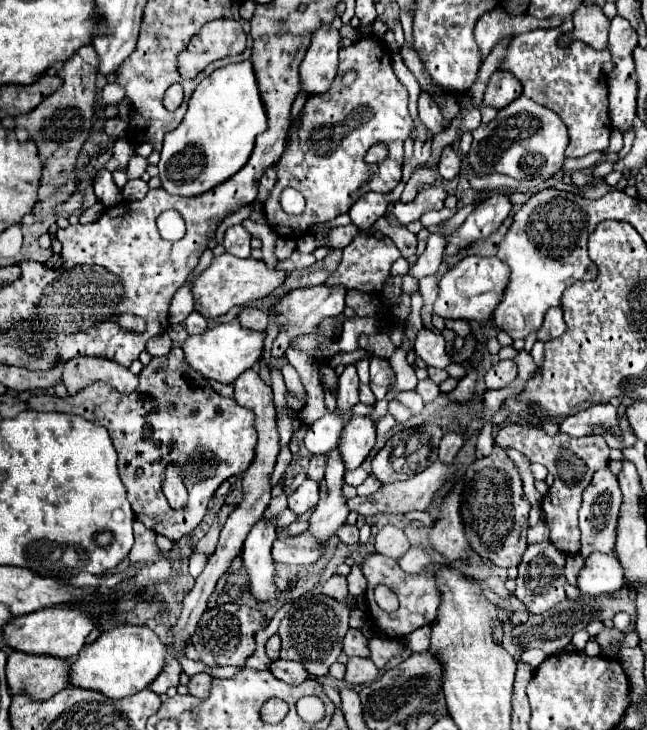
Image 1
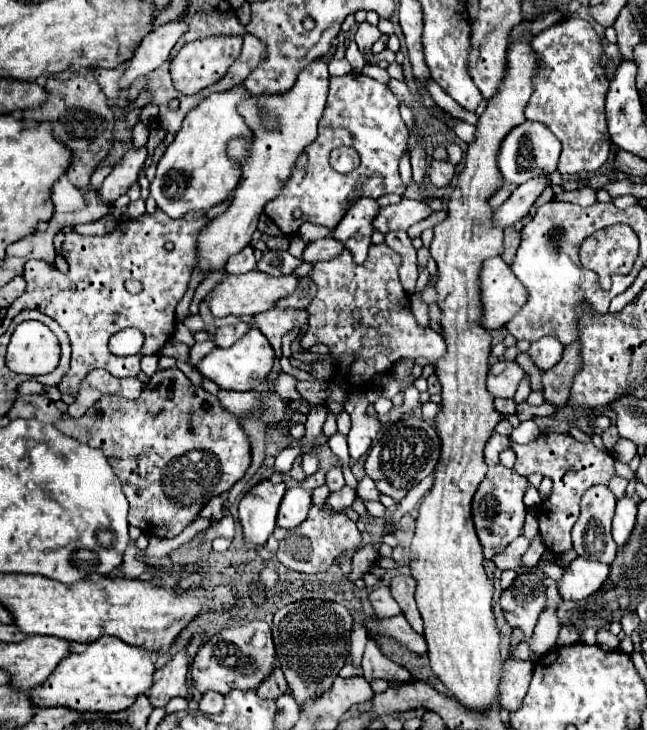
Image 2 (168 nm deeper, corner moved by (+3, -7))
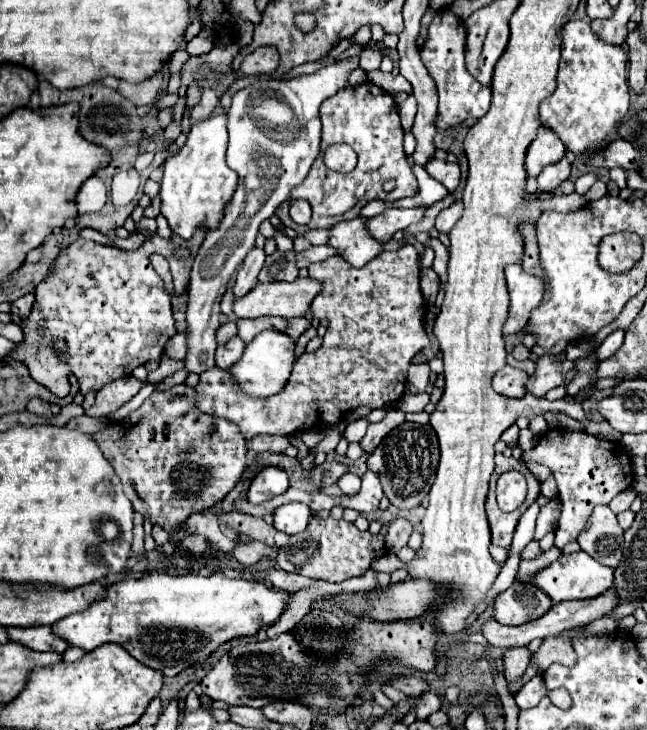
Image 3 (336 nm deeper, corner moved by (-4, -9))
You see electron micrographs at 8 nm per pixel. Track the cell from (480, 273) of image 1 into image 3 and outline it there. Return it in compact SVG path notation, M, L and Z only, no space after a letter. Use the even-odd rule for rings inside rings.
M506 265L504 275L510 295L510 311L504 323L504 335L510 335L524 329L530 311L542 301L544 285L540 277L524 273L520 265Z

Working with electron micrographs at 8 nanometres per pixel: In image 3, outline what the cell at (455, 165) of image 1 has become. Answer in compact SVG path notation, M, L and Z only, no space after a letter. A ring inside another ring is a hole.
M432 159L432 161L426 165L426 171L428 171L436 181L440 181L450 193L452 193L452 191L458 187L458 183L460 183L460 167L458 167L456 163Z

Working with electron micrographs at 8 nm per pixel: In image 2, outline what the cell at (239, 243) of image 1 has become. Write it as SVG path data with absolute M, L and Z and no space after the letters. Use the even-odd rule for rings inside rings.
M245 247L241 253L233 255L225 267L225 273L227 275L243 275L243 273L249 273L255 269L255 255L253 255L253 247Z

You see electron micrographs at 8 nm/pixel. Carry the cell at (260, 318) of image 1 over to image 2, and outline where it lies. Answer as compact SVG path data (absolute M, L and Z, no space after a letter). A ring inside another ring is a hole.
M237 323L237 325L231 325L231 327L217 327L215 347L231 347L247 331L249 331L249 327L245 323Z

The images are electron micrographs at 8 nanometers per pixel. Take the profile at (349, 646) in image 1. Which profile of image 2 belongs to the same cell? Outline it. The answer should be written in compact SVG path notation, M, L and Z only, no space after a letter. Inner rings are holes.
M369 641L363 653L363 673L367 681L373 679L385 679L385 681L397 681L397 683L407 683L411 679L409 671L397 663L393 663L391 659L387 659L379 647Z

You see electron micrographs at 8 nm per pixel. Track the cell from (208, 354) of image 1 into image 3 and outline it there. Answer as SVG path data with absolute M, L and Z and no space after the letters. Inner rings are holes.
M270 329L270 331L262 331L260 335L256 335L256 339L252 339L252 343L246 345L242 359L234 363L228 369L228 373L234 377L240 391L244 391L246 395L270 397L286 385L292 365L294 365L294 341L286 333Z

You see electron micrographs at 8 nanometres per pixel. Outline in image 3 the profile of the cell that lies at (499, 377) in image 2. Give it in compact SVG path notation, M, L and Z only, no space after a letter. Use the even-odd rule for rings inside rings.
M506 365L494 375L492 385L494 385L494 391L498 391L504 397L524 397L526 381L528 381L528 375L522 369L514 369Z

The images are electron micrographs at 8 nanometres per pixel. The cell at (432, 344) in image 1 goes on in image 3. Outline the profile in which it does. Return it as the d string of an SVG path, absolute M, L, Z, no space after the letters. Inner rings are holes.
M404 245L398 251L382 251L376 259L372 259L362 269L352 267L340 255L334 255L322 263L314 263L308 267L310 277L322 283L322 291L312 301L312 315L322 315L328 319L326 335L314 353L304 353L296 359L294 373L286 387L270 397L248 397L238 389L228 371L220 371L220 367L212 367L200 375L198 391L198 409L210 415L220 415L236 423L246 439L256 435L290 435L294 431L322 429L332 425L344 417L346 411L352 411L360 405L388 407L398 401L404 393L406 385L406 369L416 353L430 347L432 341L424 331L424 313L426 303L422 299L422 291L418 285L418 253L412 245Z

